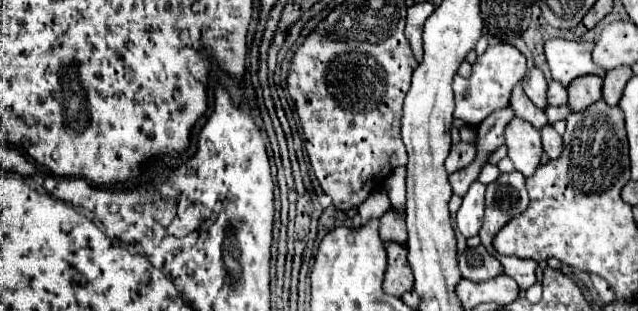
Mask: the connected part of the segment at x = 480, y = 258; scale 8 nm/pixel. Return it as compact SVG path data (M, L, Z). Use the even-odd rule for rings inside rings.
M483 245L473 247L473 249L467 247L459 255L459 269L463 277L471 281L487 281L491 277L497 277L503 271L501 263L491 253L487 253Z

